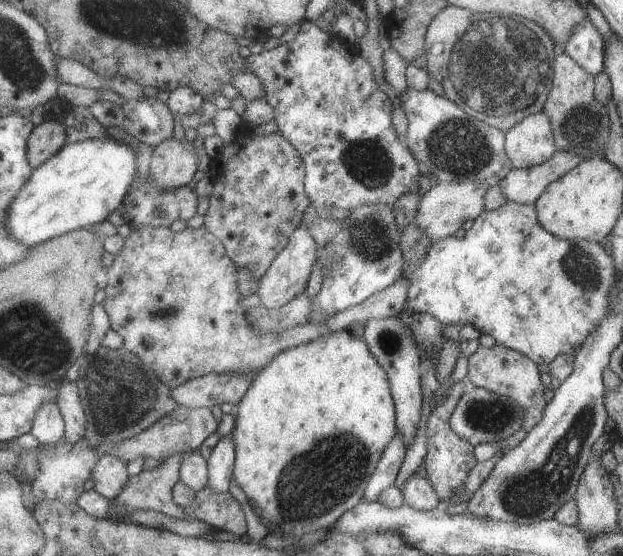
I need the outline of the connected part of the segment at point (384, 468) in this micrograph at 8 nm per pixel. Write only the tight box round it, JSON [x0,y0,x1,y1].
[365,430,408,502]

